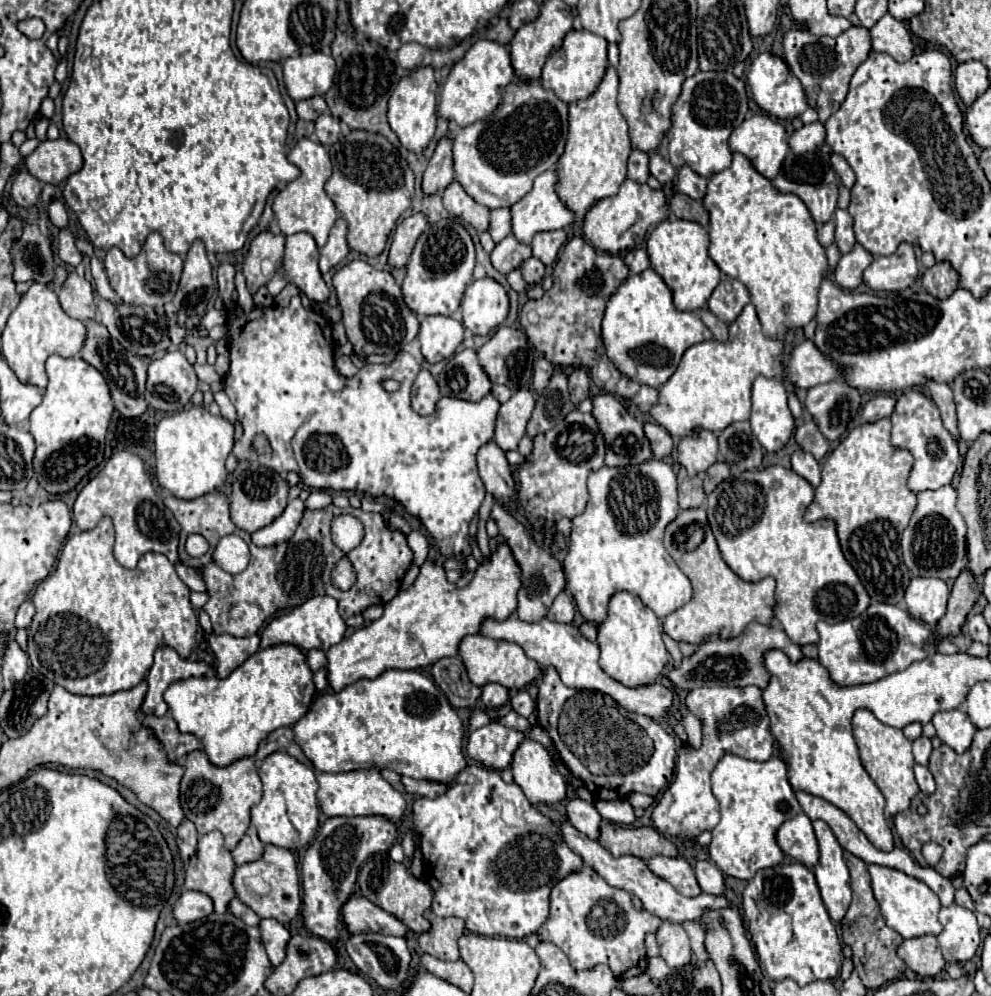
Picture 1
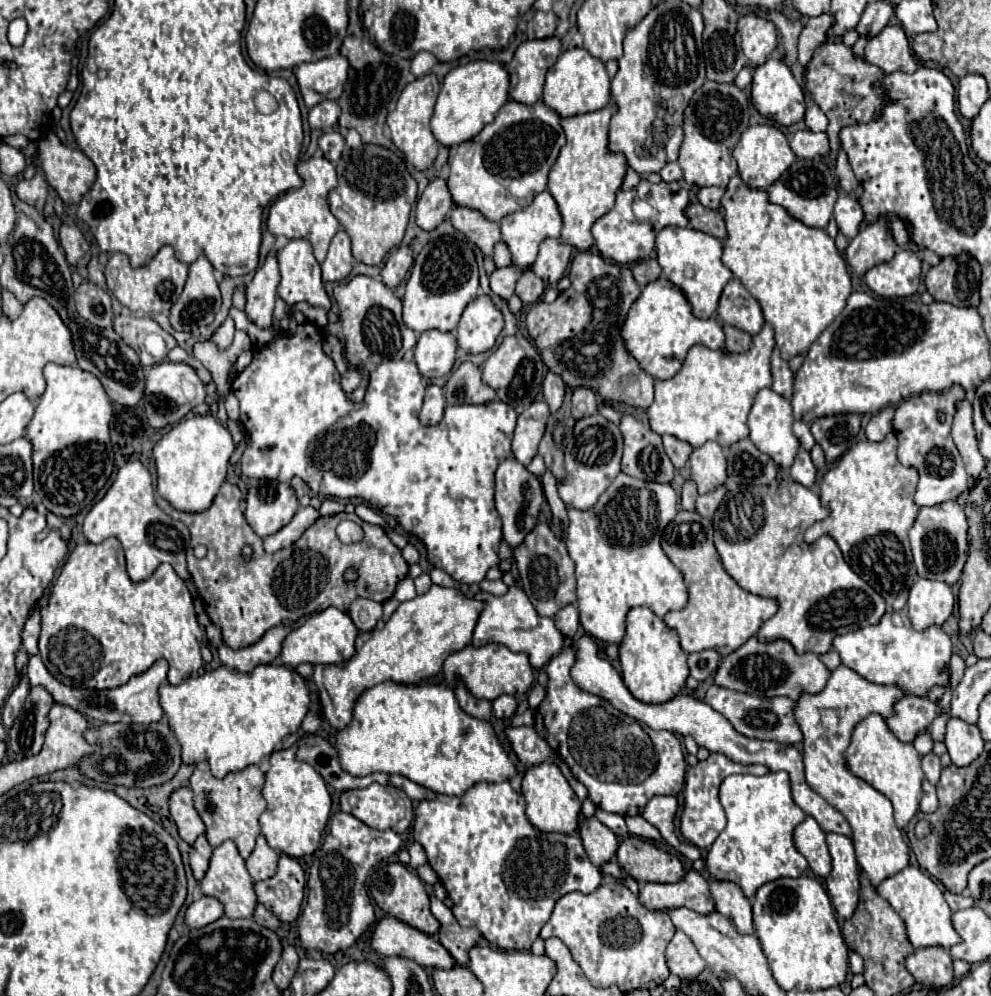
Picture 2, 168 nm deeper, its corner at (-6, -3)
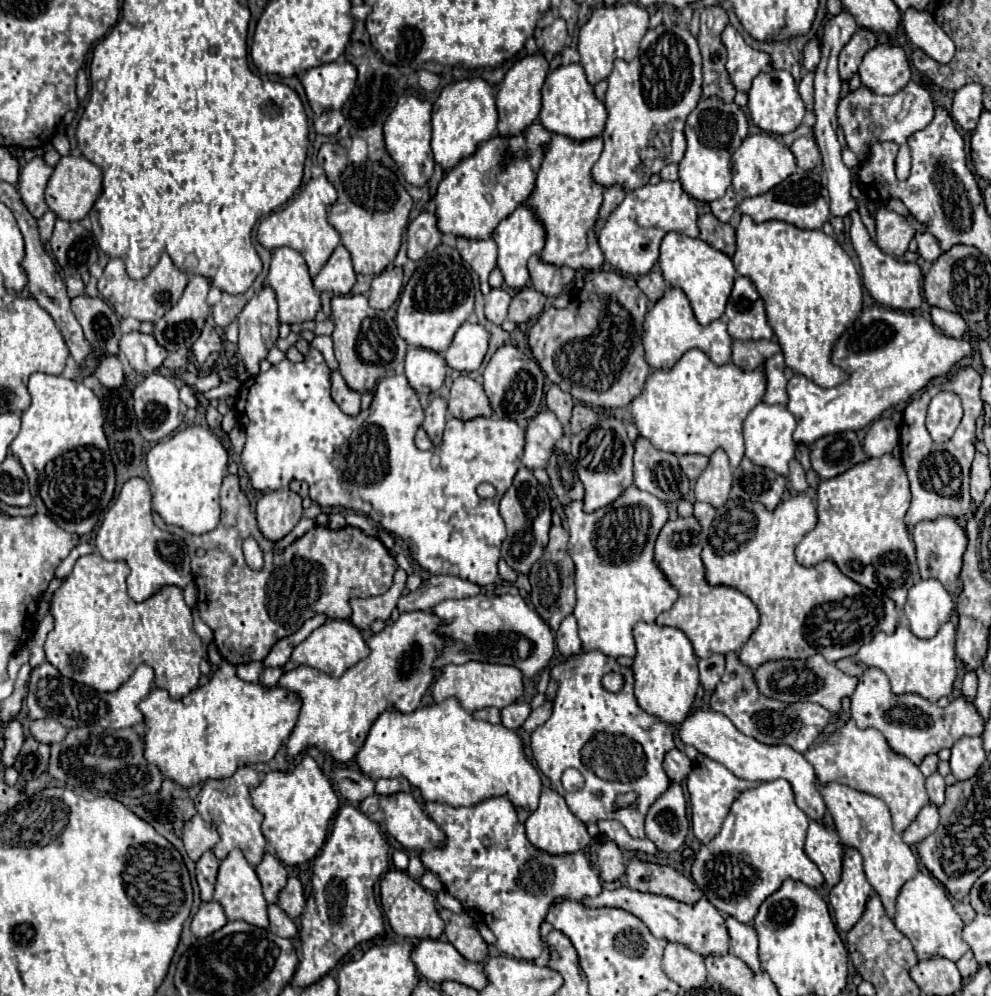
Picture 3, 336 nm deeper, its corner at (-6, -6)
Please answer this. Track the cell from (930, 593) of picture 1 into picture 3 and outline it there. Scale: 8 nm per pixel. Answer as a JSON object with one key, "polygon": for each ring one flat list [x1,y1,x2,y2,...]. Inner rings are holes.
{"polygon":[[920,580,908,590,904,614,910,630,918,638,932,638,948,622,954,602,938,580]]}

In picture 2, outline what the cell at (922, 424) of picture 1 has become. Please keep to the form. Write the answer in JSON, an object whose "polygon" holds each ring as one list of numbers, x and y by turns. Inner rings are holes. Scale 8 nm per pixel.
{"polygon":[[954,385,948,391,920,393,916,397,910,397,902,401,896,409,894,433,898,437,898,459,906,467,914,467,920,475,918,489,914,495,918,507,934,507,944,501,958,499,958,495,968,487,968,475,964,471,962,457,950,435,952,417,956,413,956,401,962,401,964,397,966,397,964,387],[938,411,946,413,944,423,938,421,936,417]]}

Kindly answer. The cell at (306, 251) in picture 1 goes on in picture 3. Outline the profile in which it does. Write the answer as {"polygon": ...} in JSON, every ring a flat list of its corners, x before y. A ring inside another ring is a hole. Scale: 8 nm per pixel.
{"polygon":[[282,246,282,248,276,248,272,252,272,264,270,264,270,272,268,272,266,282,276,292,276,298,278,298,278,314,280,314,280,322,284,322,284,324,314,320,316,312,322,308,320,294,314,288,312,276,308,272,308,264,306,264,304,256,298,250,294,250,294,248]]}

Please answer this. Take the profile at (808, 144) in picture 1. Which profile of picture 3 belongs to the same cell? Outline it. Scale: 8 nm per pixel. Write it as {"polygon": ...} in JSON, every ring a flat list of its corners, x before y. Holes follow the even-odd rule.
{"polygon":[[812,136,796,138,794,144,790,146,790,150,792,150,792,154,794,154,794,158,802,170,812,170,820,162,820,150,818,150]]}

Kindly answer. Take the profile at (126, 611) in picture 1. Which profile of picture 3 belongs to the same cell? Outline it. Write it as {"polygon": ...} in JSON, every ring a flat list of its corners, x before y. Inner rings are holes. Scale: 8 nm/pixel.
{"polygon":[[100,554,80,556,74,564,72,574,62,582,52,598,54,628,50,630,44,652,46,660,58,668,58,672,74,682,92,686,98,692,118,690,140,664,148,664,156,670,156,686,170,692,174,700,186,696,200,680,200,660,204,646,200,636,192,628,192,612,184,602,178,586,164,586,144,602,134,602,126,592,128,564,124,560,108,562]]}

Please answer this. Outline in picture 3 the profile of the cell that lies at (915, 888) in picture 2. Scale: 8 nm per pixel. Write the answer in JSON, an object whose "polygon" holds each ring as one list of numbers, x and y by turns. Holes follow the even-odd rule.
{"polygon":[[918,872,912,880,908,880,898,898,896,898,896,918,894,918,896,928,910,938,914,944,914,950,920,960,934,958,934,956,944,956,952,962,960,960,964,952,968,952,968,944,962,940,962,926,964,922,960,916,954,912,952,902,948,900,944,888,940,888,932,876]]}

